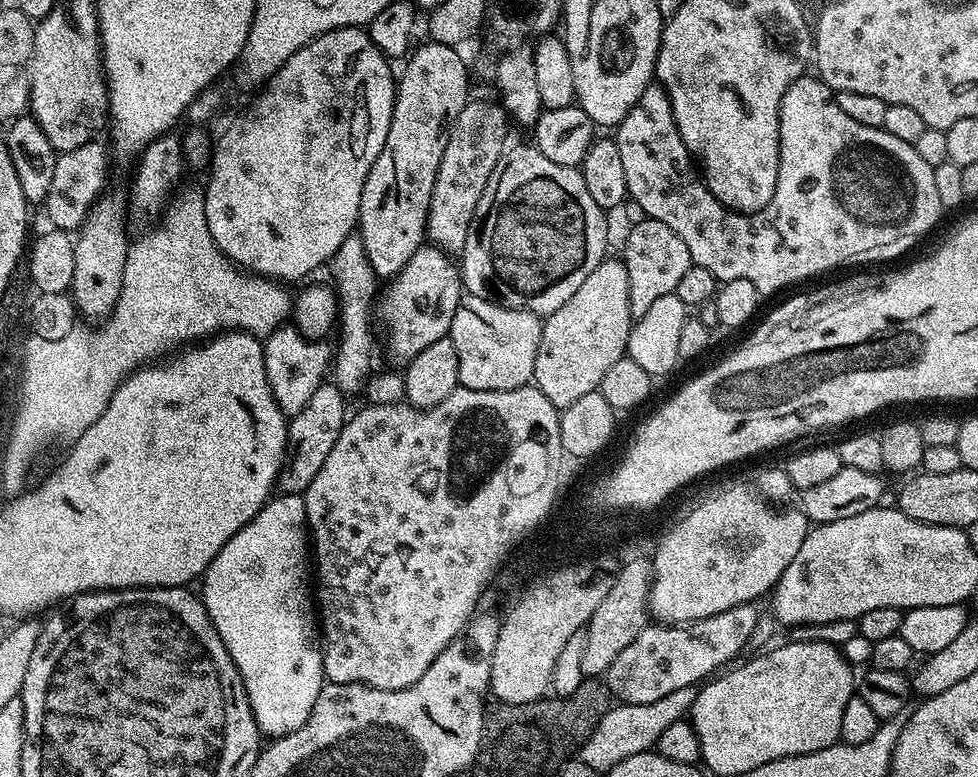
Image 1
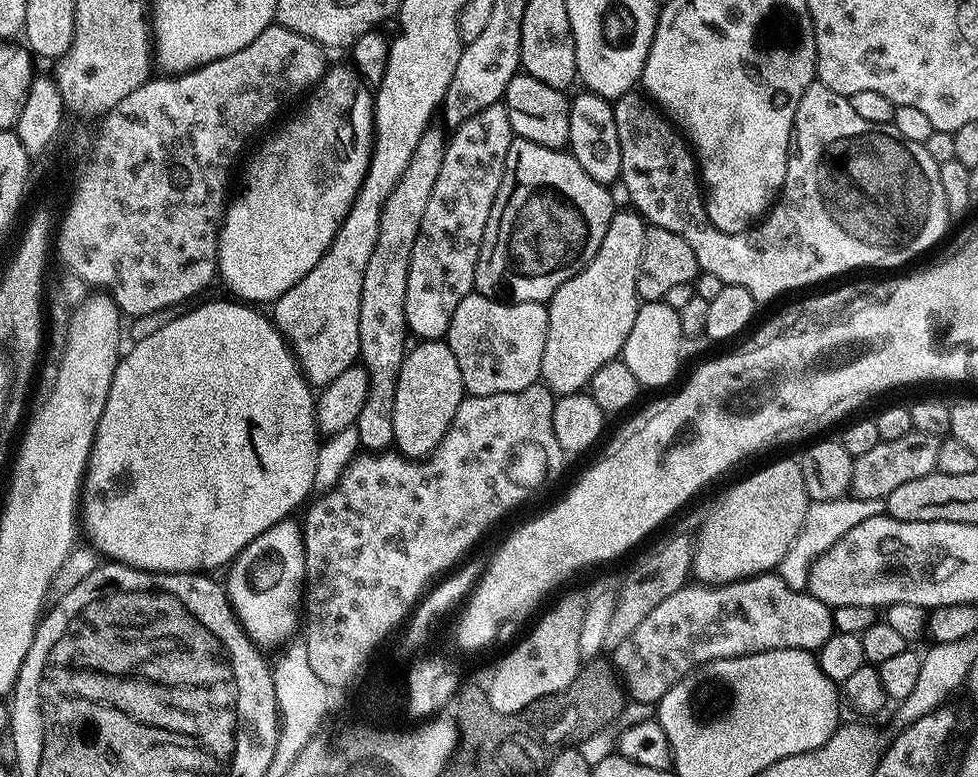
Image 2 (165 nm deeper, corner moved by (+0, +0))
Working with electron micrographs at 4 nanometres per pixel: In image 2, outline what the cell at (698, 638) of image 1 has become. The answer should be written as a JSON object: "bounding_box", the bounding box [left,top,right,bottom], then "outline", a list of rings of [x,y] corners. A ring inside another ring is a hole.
{"bounding_box":[611,572,836,705],"outline":[[[772,572],[761,576],[751,576],[749,580],[735,580],[729,584],[701,584],[689,582],[674,590],[670,598],[658,602],[630,638],[623,640],[611,653],[611,660],[624,686],[624,691],[633,701],[657,705],[660,699],[688,672],[693,672],[711,660],[738,658],[770,650],[806,650],[819,653],[822,646],[834,635],[836,627],[832,621],[832,609],[823,604],[812,593],[791,589],[784,584],[782,577]]]}

